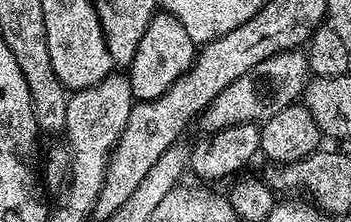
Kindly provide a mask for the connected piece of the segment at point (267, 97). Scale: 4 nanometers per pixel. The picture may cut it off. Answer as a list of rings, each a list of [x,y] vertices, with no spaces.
[[[305,50],[285,51],[268,57],[268,61],[260,61],[260,65],[244,73],[244,77],[236,77],[236,81],[232,81],[228,89],[221,91],[206,106],[200,116],[203,127],[201,130],[209,133],[240,123],[252,122],[259,125],[266,123],[272,117],[276,117],[280,109],[288,109],[292,104],[299,102],[311,78],[310,62]]]

